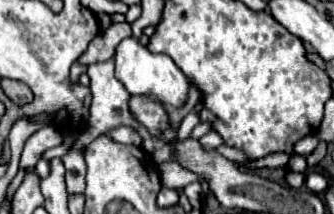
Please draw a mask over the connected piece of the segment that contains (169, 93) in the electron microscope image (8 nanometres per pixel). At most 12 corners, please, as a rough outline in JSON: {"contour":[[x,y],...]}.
{"contour":[[131,36],[117,44],[115,76],[129,94],[165,106],[189,82],[167,54]]}

